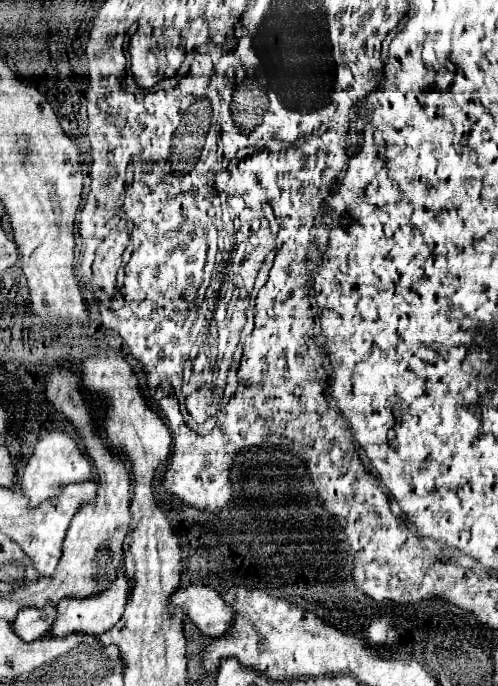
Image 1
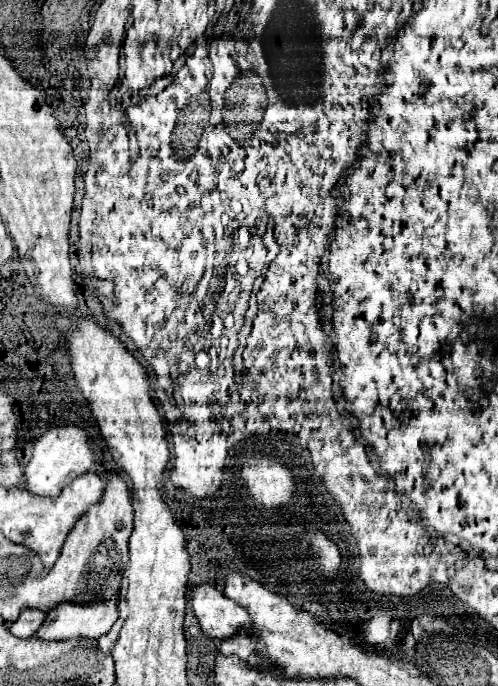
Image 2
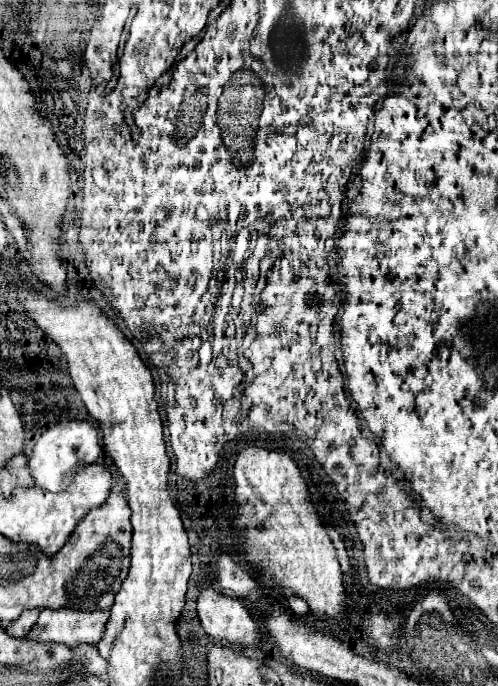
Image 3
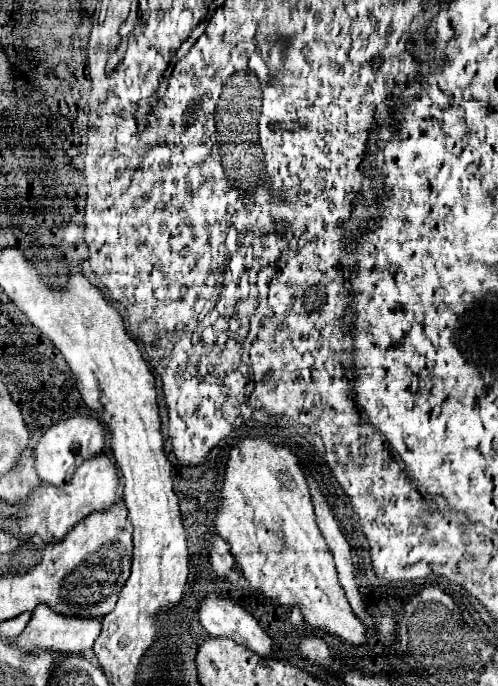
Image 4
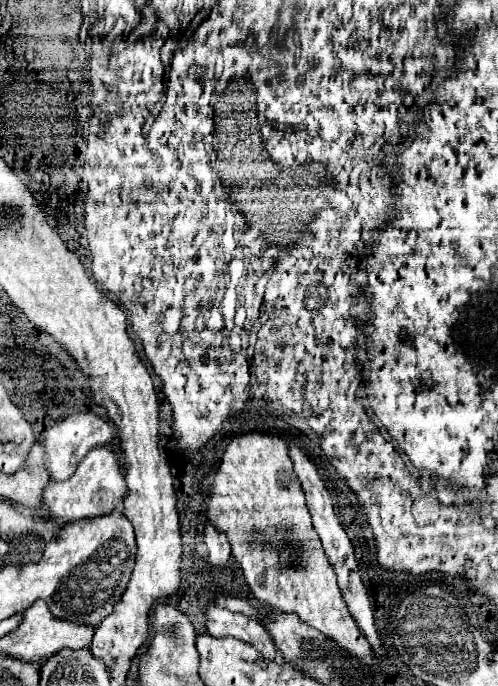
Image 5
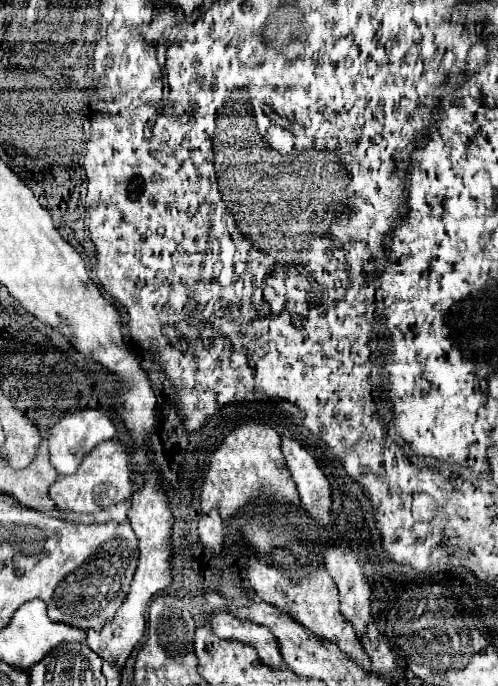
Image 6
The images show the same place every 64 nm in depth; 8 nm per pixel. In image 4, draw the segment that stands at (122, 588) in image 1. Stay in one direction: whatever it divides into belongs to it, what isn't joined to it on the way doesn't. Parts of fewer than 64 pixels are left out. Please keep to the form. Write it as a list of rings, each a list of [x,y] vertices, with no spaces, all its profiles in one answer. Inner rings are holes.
[[[40,604],[32,612],[32,620],[28,622],[26,630],[16,638],[16,644],[22,650],[34,650],[34,648],[54,648],[62,652],[80,652],[90,650],[94,640],[100,636],[102,630],[102,618],[76,618],[76,616],[64,616],[52,612],[48,606]]]

